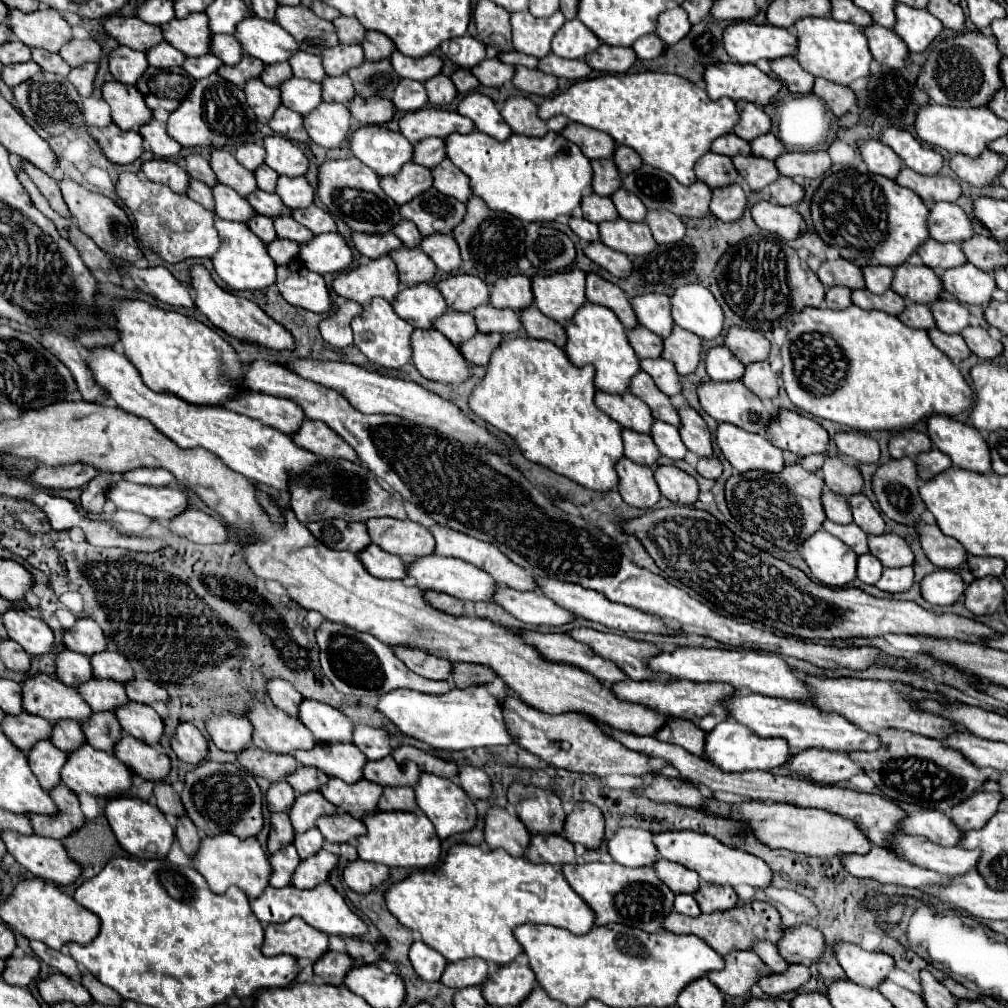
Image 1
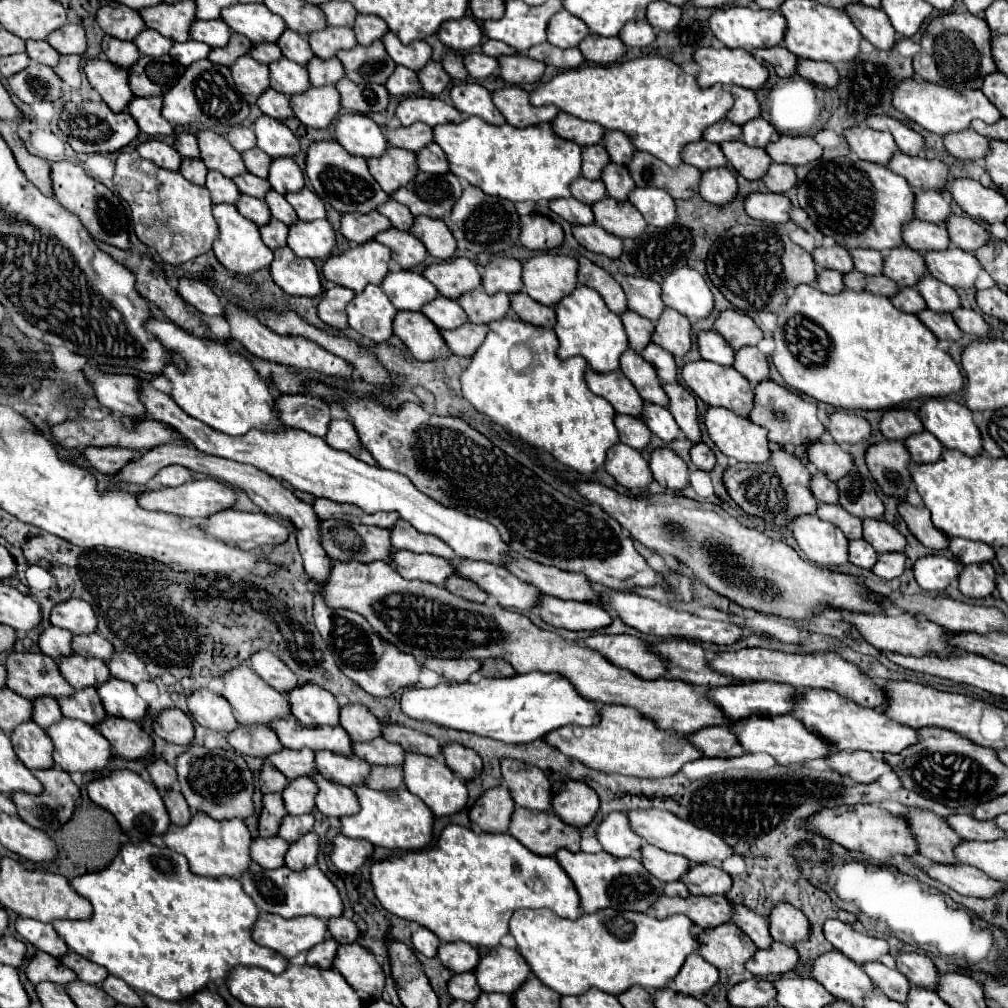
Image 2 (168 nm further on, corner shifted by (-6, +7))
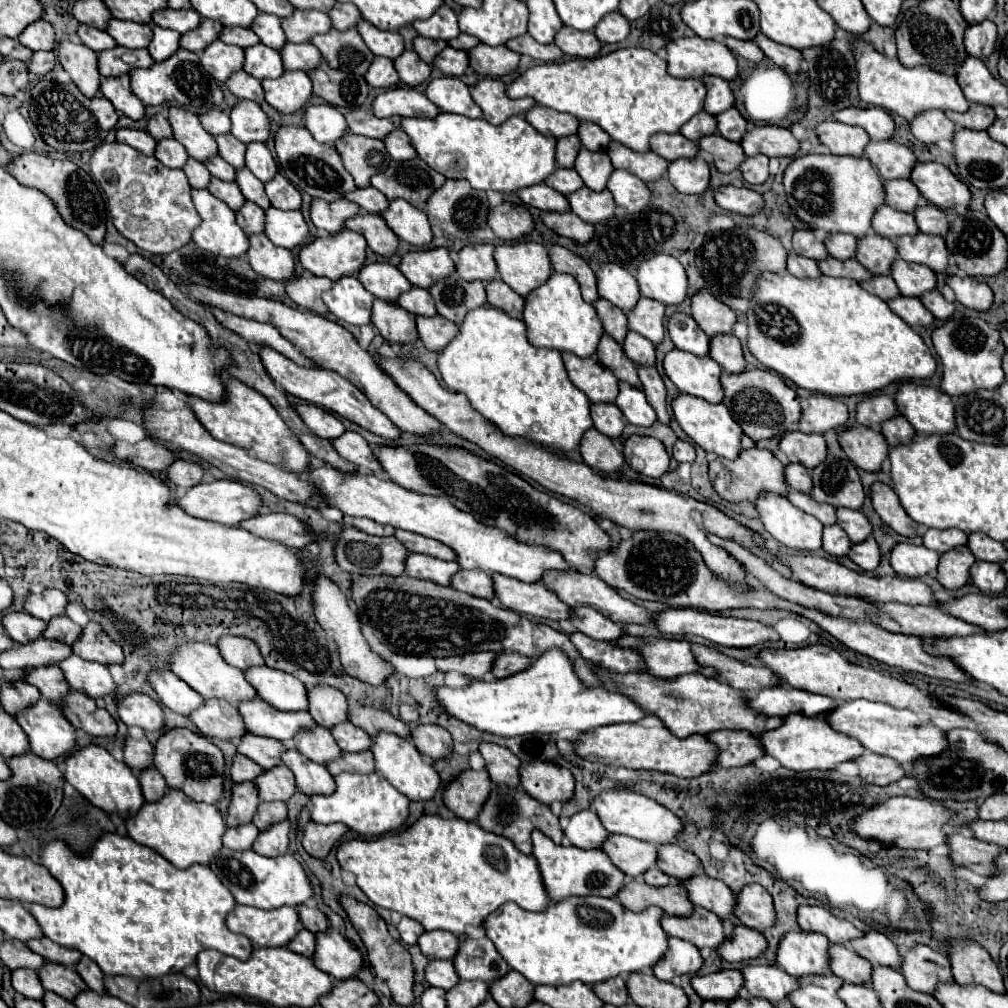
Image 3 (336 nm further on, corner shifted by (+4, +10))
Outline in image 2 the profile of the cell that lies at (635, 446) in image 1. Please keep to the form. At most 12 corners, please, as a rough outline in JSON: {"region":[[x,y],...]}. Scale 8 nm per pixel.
{"region":[[615,416],[619,442],[641,450],[651,440],[643,420]]}

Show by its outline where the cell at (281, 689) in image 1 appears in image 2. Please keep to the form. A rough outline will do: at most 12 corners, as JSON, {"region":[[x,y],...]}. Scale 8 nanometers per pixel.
{"region":[[269,650],[251,654],[251,668],[285,692],[297,676]]}

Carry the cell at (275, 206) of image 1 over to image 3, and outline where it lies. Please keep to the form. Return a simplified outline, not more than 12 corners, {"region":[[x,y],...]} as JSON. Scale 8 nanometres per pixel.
{"region":[[221,157],[209,159],[205,167],[221,181],[235,181],[235,169]]}

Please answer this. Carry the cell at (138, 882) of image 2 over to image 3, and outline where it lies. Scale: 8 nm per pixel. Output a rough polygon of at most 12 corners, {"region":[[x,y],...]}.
{"region":[[109,833],[41,851],[51,941],[105,975],[159,979],[203,949],[247,961],[207,865]]}

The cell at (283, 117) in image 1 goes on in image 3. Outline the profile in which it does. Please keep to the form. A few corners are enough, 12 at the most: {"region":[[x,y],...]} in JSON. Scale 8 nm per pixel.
{"region":[[245,71],[227,81],[229,91],[239,99],[263,103],[261,81]]}

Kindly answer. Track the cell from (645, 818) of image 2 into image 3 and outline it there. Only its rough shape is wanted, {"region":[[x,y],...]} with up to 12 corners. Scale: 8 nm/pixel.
{"region":[[607,791],[591,805],[609,833],[677,843],[683,823],[657,801]]}

